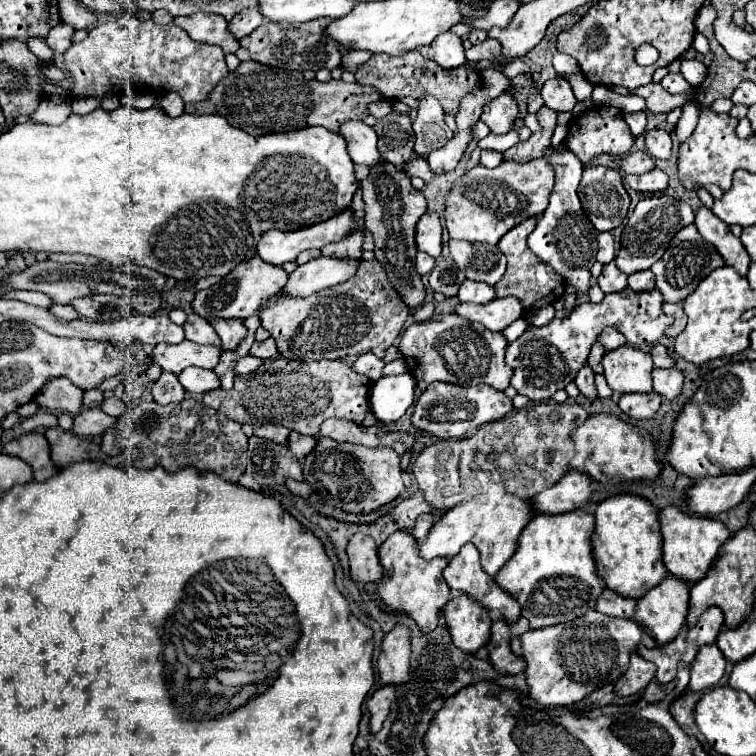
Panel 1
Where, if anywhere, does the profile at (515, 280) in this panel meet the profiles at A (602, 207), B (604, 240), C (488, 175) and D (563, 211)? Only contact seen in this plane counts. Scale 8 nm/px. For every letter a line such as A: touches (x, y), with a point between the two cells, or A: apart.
A: apart
B: apart
C: touches (513, 227)
D: touches (539, 258)

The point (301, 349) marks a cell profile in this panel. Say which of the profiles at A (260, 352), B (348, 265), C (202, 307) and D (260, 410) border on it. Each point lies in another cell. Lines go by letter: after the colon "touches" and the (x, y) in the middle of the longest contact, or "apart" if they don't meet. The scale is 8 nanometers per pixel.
A: touches (275, 345)
B: touches (325, 288)
C: touches (262, 307)
D: touches (310, 359)

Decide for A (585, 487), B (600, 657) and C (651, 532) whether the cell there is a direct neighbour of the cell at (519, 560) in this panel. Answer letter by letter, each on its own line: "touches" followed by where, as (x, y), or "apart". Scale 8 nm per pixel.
A: touches (559, 512)
B: touches (562, 623)
C: touches (591, 552)

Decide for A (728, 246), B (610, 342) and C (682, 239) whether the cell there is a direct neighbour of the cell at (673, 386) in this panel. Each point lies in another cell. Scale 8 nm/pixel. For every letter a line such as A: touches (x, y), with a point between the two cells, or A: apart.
A: apart
B: apart
C: apart

